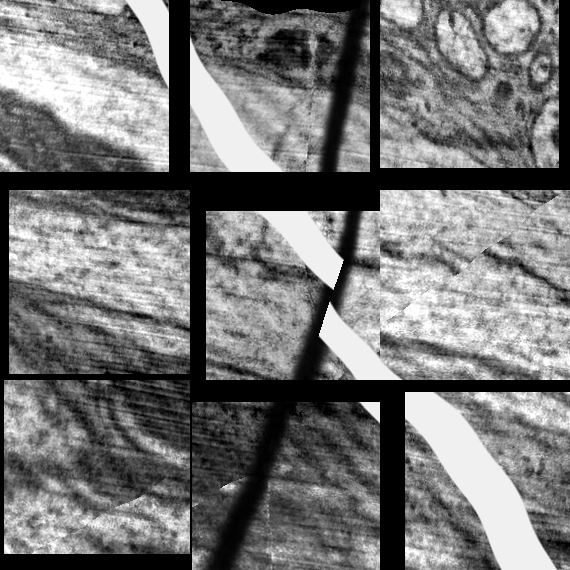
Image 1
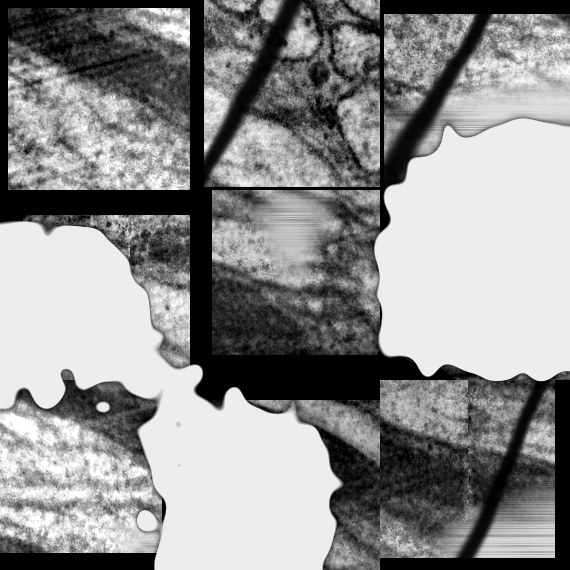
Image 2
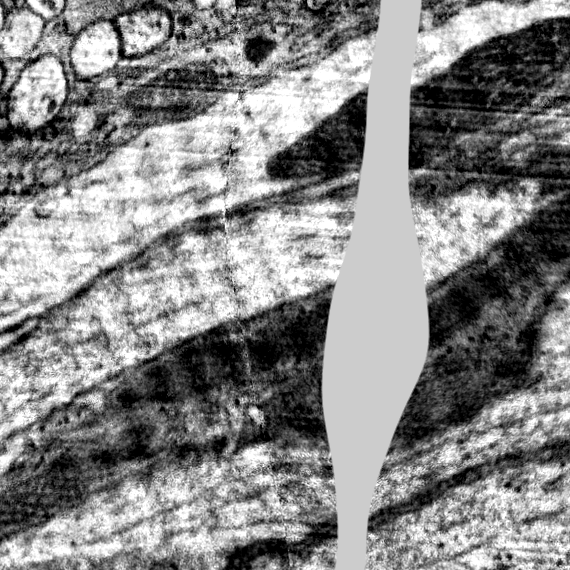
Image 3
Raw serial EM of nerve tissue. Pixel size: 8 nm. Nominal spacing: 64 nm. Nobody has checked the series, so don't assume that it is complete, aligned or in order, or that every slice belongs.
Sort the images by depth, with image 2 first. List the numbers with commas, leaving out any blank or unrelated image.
2, 3, 1

